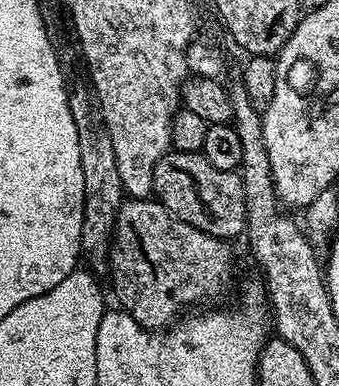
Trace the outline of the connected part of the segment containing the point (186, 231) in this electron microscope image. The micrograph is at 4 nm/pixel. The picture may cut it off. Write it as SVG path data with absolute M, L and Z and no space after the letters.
M123 199L114 223L114 238L110 246L108 269L114 279L114 292L121 307L142 328L165 330L175 323L193 304L218 300L230 288L234 276L234 256L225 239L213 236L180 218L158 203L157 199Z

